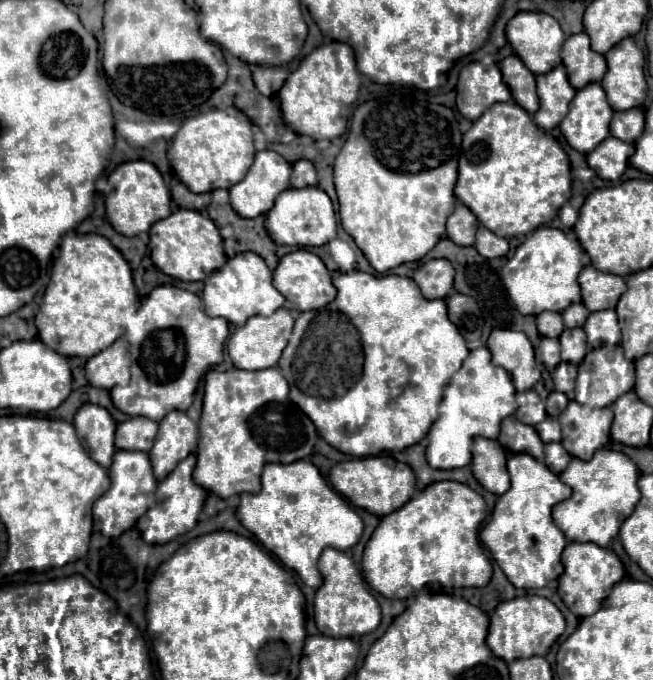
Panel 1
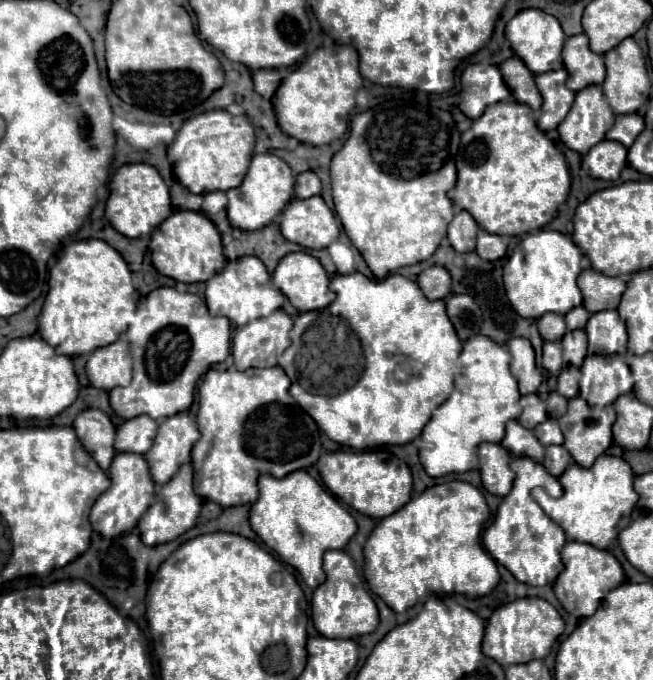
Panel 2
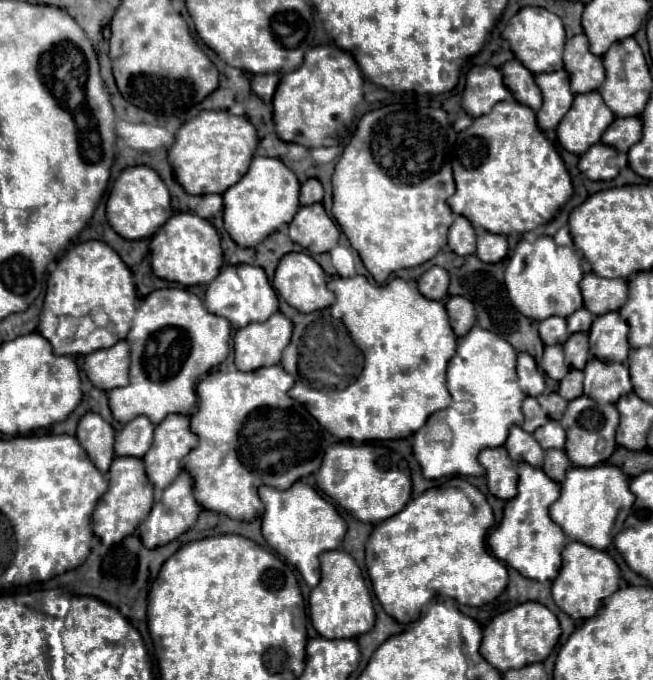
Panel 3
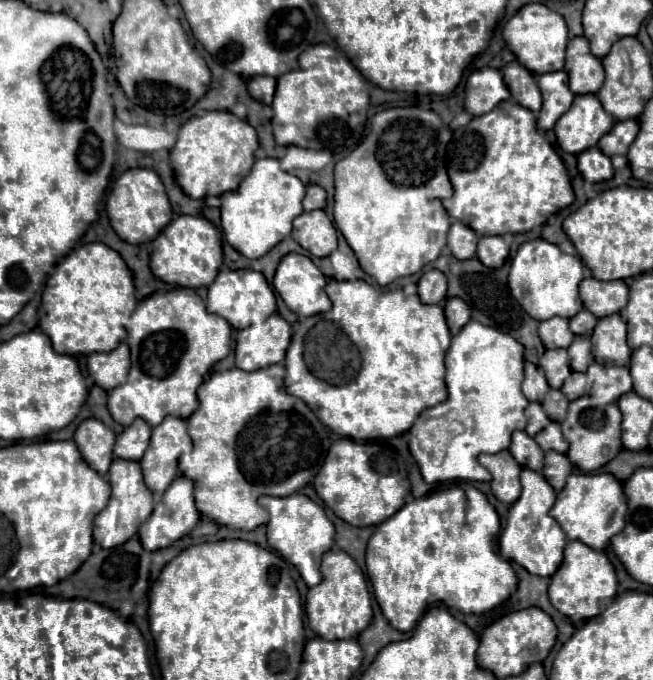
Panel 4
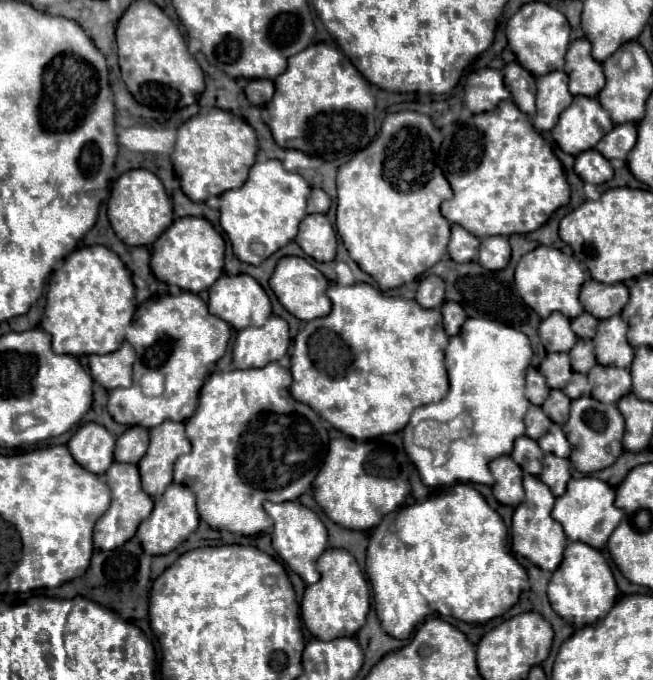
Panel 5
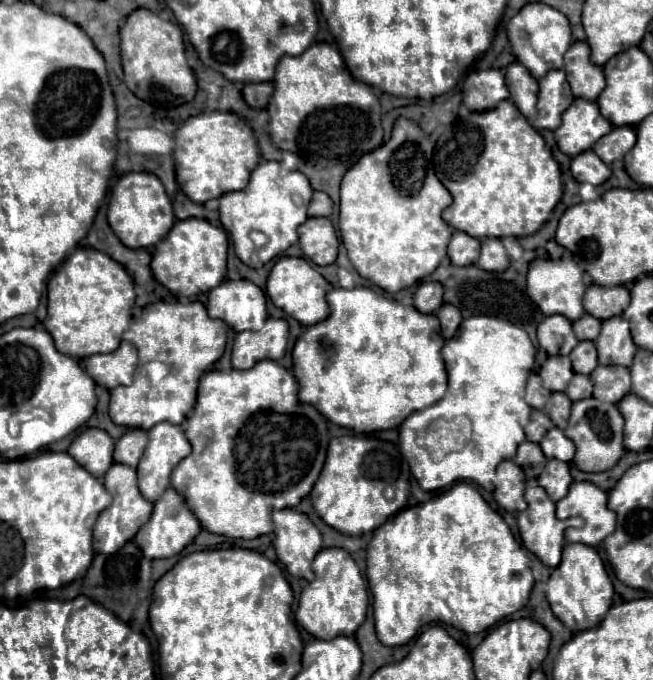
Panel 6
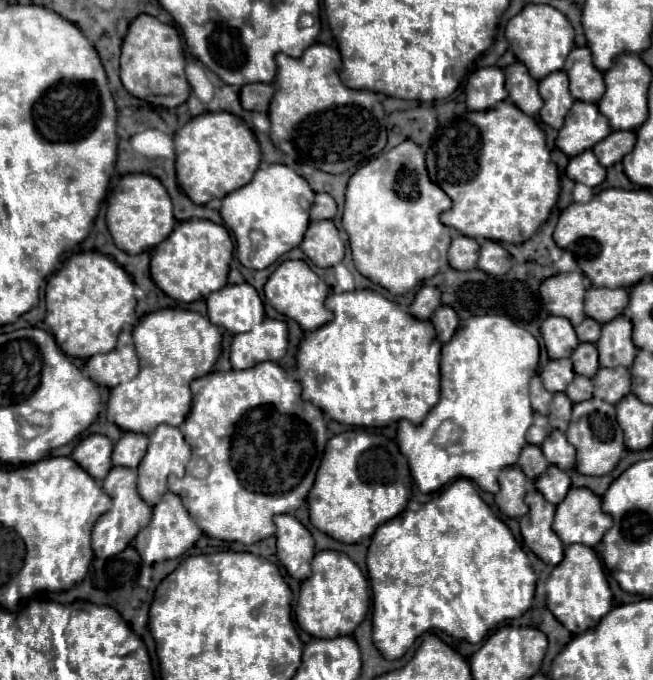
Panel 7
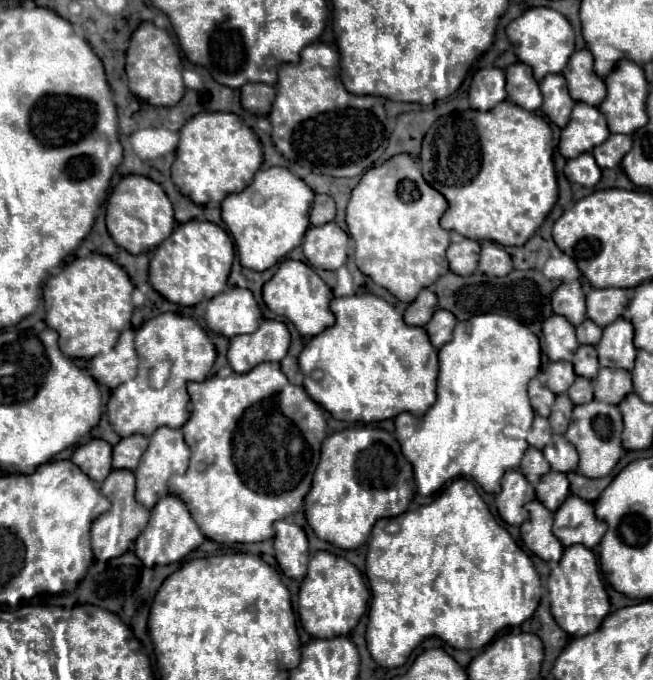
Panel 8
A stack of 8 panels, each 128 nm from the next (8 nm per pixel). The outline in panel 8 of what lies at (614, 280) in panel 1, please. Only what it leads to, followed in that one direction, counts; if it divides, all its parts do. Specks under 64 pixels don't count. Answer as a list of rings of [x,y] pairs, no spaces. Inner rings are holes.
[[[592,288],[586,296],[586,314],[598,326],[608,326],[616,318],[622,316],[624,308],[628,306],[626,290],[622,288]]]

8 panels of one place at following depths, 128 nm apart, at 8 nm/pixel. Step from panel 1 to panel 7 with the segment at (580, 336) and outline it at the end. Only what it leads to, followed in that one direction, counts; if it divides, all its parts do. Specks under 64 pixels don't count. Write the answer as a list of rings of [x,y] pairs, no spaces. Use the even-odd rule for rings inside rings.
[[[580,344],[570,358],[572,358],[576,374],[592,378],[596,374],[596,370],[600,368],[598,366],[598,352],[596,352],[594,344]]]

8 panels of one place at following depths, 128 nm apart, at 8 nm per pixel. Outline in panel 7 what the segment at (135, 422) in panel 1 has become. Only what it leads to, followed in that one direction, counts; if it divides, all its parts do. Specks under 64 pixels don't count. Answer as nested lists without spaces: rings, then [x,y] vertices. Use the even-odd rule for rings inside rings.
[[[126,432],[114,446],[112,464],[114,466],[136,468],[140,464],[140,460],[144,458],[146,448],[148,448],[148,436],[146,434]]]

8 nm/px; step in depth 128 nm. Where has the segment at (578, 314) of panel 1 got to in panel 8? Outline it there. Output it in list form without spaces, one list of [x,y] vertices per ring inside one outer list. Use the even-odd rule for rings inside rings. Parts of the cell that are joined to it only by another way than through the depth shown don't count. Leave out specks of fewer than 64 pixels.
[[[584,320],[580,326],[576,326],[576,336],[580,344],[592,344],[596,346],[602,338],[602,328],[596,326],[592,320]]]

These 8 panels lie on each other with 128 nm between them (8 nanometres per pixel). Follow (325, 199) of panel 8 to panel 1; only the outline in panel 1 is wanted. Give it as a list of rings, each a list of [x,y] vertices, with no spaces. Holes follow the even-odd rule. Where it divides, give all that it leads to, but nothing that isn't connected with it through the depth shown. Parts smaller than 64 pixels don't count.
[[[296,160],[292,164],[292,178],[290,186],[304,188],[304,186],[316,186],[316,168],[310,160]]]

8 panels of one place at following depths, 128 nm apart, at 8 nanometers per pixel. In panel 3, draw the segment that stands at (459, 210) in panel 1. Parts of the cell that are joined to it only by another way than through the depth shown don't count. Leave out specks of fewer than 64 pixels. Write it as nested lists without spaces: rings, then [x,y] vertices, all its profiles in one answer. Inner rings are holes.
[[[456,216],[454,224],[450,226],[448,232],[448,246],[458,254],[458,256],[470,256],[476,252],[476,232],[468,218]]]

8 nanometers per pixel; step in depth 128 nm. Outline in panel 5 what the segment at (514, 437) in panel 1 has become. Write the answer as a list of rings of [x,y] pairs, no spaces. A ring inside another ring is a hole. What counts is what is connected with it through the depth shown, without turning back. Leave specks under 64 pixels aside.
[[[520,436],[516,442],[514,442],[514,450],[512,450],[512,460],[528,474],[534,474],[538,476],[540,470],[542,470],[542,462],[544,462],[544,452],[540,450],[540,446],[528,438],[528,436]]]

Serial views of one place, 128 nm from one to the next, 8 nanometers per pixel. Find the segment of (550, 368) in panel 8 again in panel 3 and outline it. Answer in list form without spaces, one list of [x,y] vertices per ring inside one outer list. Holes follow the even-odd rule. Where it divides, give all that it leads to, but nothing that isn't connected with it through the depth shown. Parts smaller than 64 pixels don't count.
[[[546,346],[544,348],[542,368],[554,380],[562,380],[564,378],[568,368],[564,364],[564,350],[562,350],[562,346]]]

